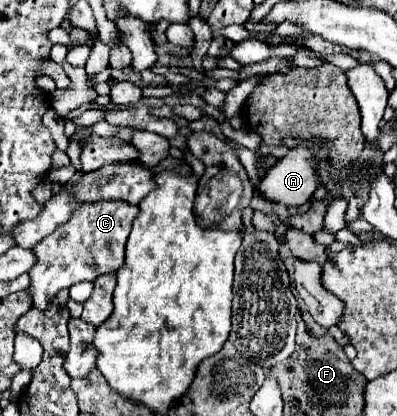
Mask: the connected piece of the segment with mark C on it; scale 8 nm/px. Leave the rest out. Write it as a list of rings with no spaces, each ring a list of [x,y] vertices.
[[[122,200],[84,203],[74,210],[66,224],[44,236],[44,240],[32,248],[36,264],[28,270],[30,286],[26,292],[30,294],[32,306],[44,312],[60,290],[84,280],[96,280],[106,272],[116,272],[124,262],[124,246],[136,212],[138,208],[135,205]]]

